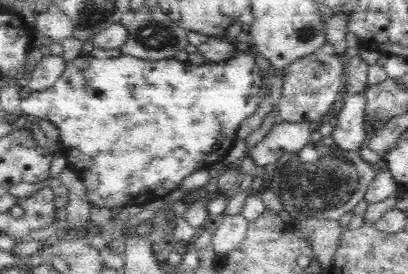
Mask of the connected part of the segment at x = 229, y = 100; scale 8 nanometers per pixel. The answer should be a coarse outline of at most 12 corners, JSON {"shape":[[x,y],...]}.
{"shape":[[91,54],[19,111],[90,206],[146,206],[222,159],[257,54]]}

